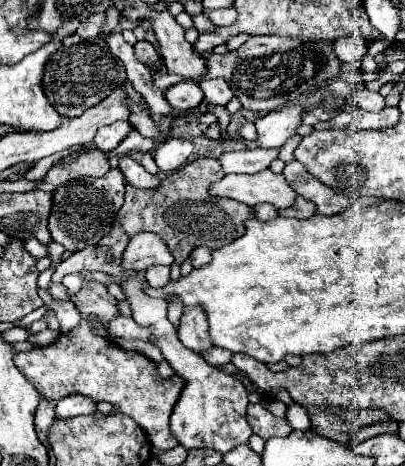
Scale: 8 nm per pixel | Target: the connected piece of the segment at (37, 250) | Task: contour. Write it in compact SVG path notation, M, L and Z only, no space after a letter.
M35 238L26 239L23 241L24 249L36 259L47 256L47 247L39 243Z

